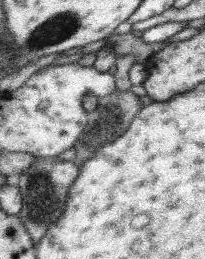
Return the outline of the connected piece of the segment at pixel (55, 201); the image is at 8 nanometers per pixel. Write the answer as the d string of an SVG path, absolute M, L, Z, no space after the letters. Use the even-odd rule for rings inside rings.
M40 158L28 167L26 173L19 175L19 184L17 185L20 193L23 194L22 211L17 215L25 230L31 235L32 241L37 243L48 233L50 223L60 219L64 213L66 201L68 201L68 189L76 181L79 175L79 166L70 160L57 158Z

